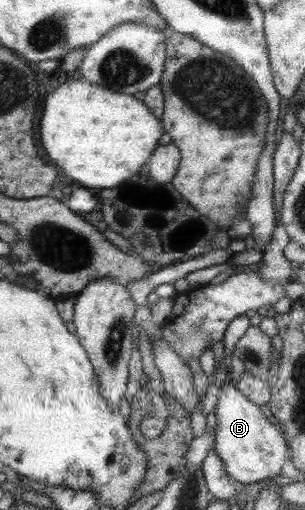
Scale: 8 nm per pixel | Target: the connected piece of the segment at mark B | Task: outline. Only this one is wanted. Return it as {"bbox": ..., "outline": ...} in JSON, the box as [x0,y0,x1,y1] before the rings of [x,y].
{"bbox":[213,383,289,486],"outline":[[[225,383],[221,390],[215,407],[217,427],[213,435],[216,436],[215,451],[223,460],[227,473],[238,486],[259,483],[284,474],[283,465],[289,459],[289,447],[283,433],[265,417],[256,402],[245,397],[233,383]]]}

